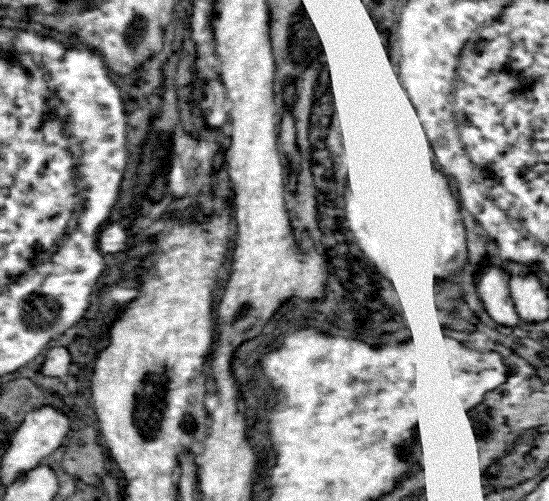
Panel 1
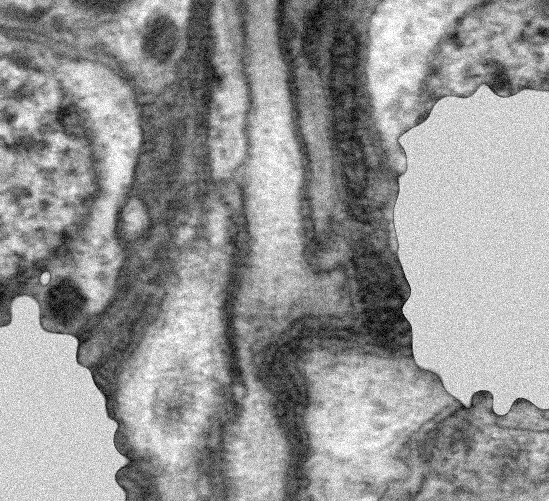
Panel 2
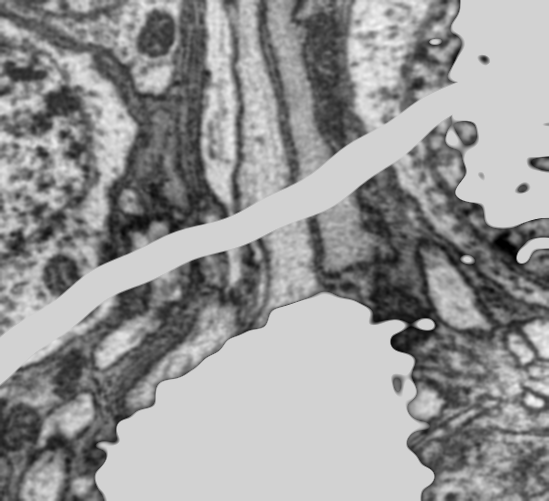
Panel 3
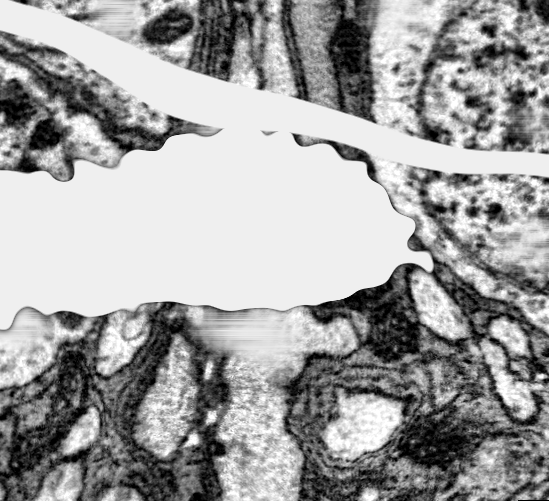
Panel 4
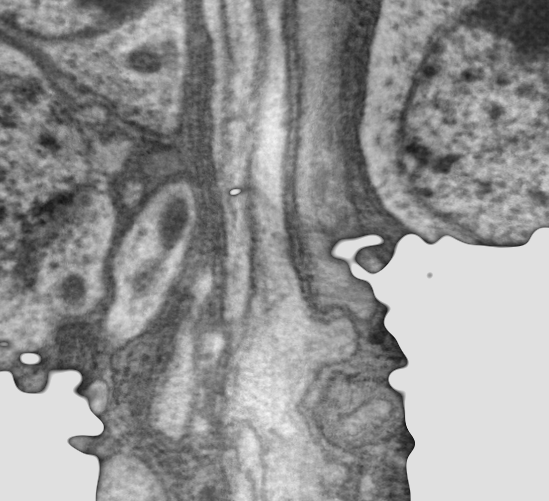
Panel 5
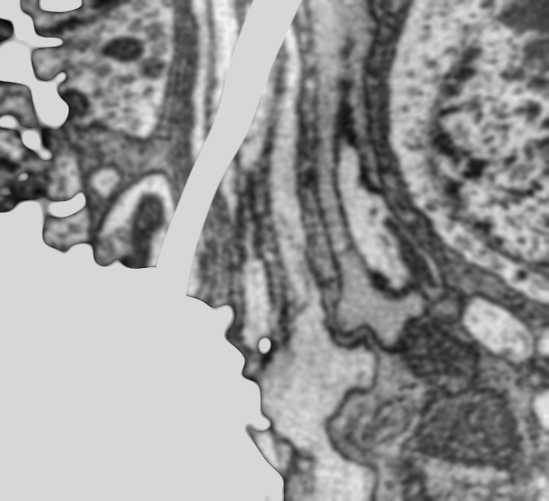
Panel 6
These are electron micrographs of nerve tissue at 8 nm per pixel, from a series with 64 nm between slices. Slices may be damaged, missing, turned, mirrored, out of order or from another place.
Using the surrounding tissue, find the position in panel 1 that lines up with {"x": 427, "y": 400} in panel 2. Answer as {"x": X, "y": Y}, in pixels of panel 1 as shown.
{"x": 405, "y": 401}

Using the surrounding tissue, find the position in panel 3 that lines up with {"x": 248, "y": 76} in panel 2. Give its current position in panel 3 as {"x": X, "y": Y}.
{"x": 235, "y": 71}

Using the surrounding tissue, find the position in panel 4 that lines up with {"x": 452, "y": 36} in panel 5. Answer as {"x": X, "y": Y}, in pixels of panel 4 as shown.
{"x": 470, "y": 13}

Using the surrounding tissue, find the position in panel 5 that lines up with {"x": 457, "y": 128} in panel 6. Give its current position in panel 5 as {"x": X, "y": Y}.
{"x": 425, "y": 125}

